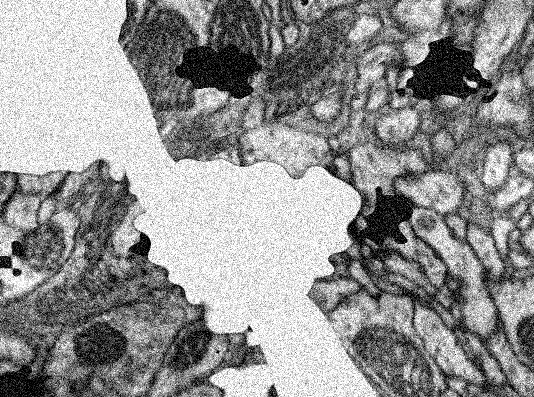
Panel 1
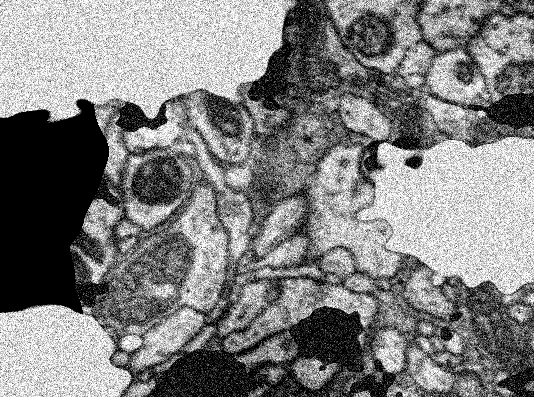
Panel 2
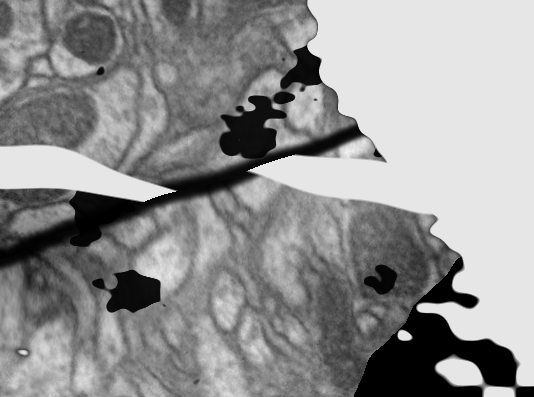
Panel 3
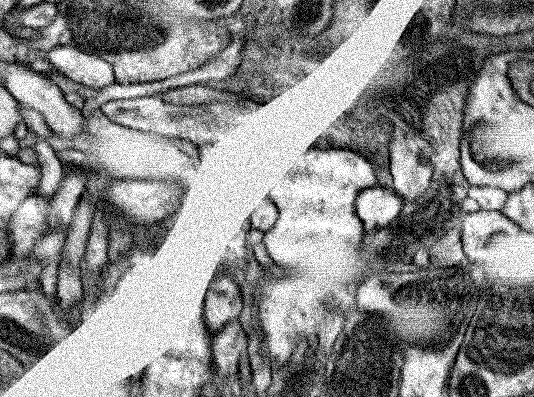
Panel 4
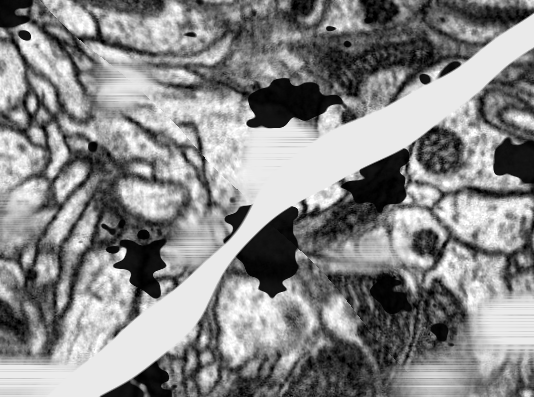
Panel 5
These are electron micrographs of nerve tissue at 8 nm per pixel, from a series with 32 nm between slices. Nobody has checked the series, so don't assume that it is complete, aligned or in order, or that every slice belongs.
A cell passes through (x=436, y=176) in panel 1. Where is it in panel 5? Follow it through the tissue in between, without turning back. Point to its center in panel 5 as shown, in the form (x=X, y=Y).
(x=153, y=200)

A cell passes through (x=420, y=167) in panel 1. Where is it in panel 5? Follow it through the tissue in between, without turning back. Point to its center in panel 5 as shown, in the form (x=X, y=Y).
(x=123, y=140)

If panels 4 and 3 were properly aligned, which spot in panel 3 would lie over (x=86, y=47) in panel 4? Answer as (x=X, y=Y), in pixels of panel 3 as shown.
(x=34, y=203)

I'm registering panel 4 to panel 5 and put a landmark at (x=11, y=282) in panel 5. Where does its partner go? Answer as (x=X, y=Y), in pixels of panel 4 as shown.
(x=38, y=312)

